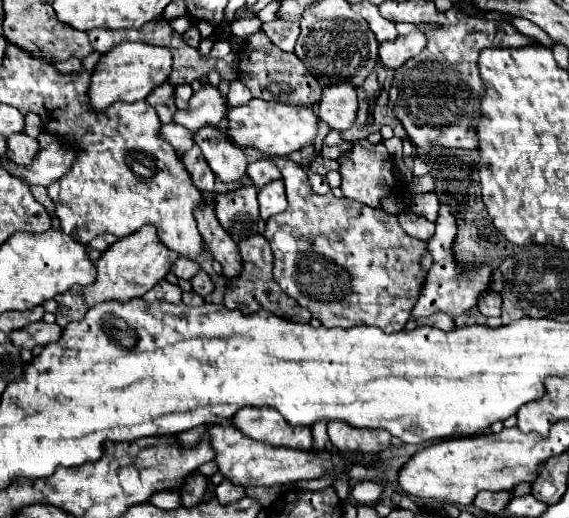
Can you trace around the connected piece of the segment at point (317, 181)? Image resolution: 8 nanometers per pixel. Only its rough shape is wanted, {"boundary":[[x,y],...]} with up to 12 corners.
{"boundary":[[308,171],[310,185],[318,195],[330,191],[326,177]]}

